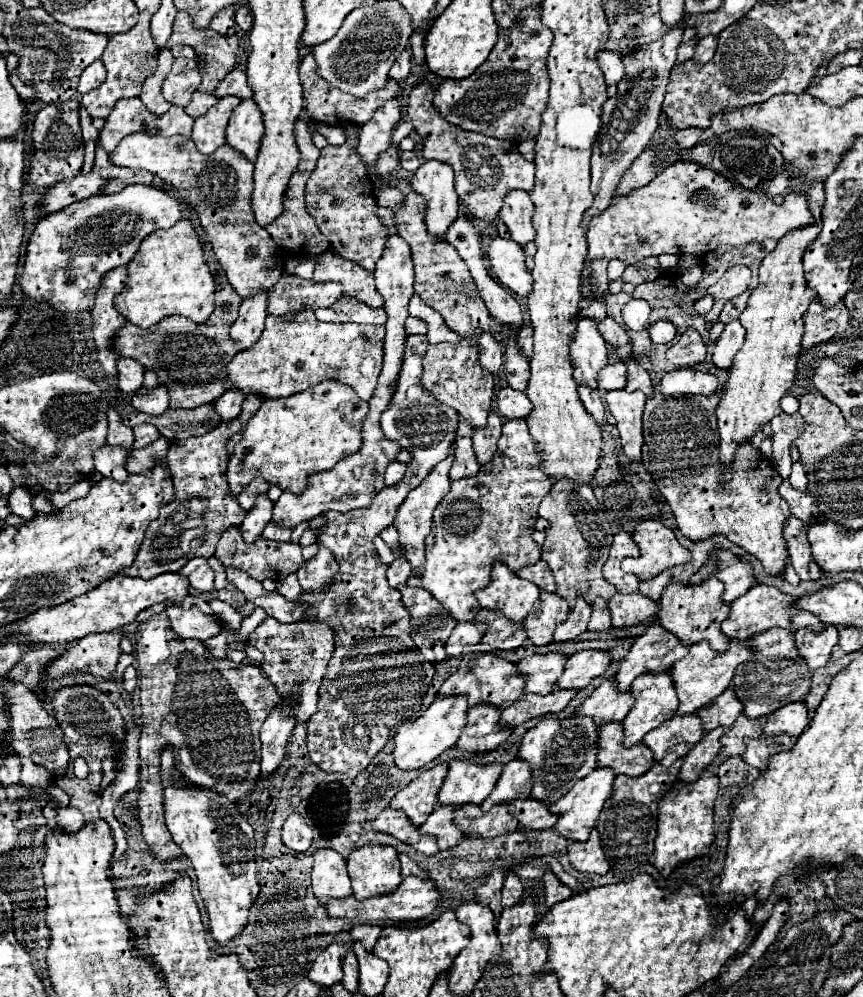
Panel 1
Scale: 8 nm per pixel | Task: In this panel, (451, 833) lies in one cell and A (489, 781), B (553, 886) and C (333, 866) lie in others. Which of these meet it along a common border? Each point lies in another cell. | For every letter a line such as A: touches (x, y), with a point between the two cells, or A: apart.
A: touches (446, 806)
B: apart
C: apart

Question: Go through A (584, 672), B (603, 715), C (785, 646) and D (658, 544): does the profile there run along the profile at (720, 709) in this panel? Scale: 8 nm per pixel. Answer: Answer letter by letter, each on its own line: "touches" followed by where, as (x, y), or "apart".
A: apart
B: apart
C: touches (737, 697)
D: apart

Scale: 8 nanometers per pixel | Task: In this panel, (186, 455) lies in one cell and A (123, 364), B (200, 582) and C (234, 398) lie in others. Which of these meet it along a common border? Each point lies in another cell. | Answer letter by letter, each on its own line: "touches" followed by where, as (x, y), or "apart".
A: apart
B: touches (191, 559)
C: touches (230, 420)

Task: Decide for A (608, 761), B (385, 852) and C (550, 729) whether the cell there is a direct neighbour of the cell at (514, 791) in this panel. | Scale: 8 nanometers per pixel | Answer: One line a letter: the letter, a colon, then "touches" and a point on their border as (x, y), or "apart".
A: apart
B: apart
C: touches (530, 773)

